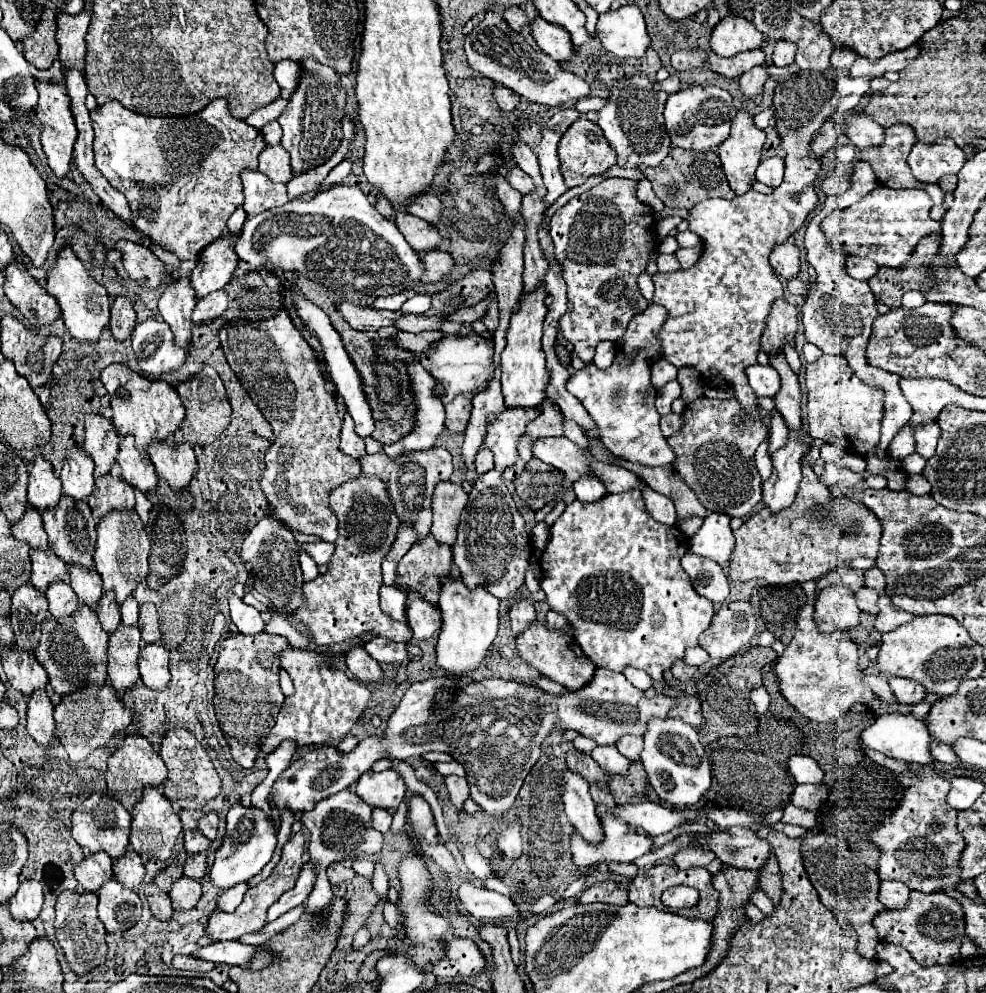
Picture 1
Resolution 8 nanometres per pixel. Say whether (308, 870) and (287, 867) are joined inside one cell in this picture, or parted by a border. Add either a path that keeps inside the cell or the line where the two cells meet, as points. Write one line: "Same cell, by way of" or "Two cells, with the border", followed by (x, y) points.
Two cells, with the border (265, 922), (268, 909), (286, 891), (294, 888), (303, 864), (306, 861)

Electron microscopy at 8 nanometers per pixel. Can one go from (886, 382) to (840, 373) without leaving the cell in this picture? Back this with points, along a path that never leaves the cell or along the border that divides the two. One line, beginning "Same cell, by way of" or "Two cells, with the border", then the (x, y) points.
Two cells, with the border (823, 354), (840, 354), (844, 356), (845, 360), (848, 360), (853, 372), (864, 383), (874, 386), (884, 393), (884, 416), (881, 422), (880, 437)

